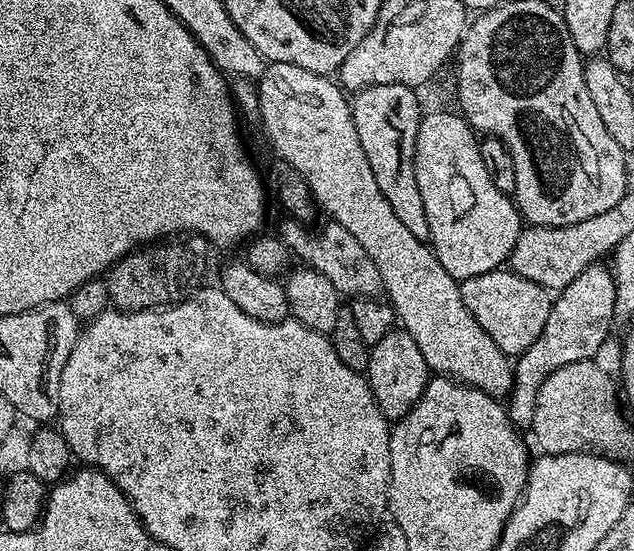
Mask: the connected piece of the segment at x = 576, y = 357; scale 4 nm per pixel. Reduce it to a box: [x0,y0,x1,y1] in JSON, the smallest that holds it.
[505,263,616,431]

